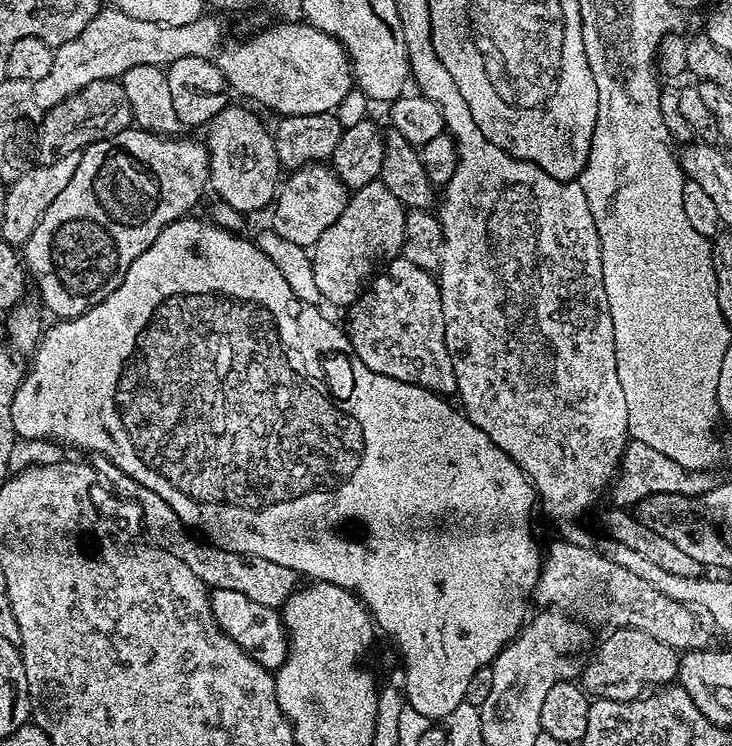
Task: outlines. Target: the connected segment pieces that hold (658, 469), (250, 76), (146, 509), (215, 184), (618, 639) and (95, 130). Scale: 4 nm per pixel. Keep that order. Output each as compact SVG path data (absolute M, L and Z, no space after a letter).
M631 439L620 457L620 465L610 488L612 504L615 507L632 508L639 501L654 494L676 494L684 496L700 496L709 492L714 486L709 473L705 469L684 468L680 463L666 457L661 451L648 447L644 442Z
M307 22L299 23L277 23L277 28L268 28L265 32L256 32L249 40L241 44L225 43L221 47L214 63L220 67L224 80L240 96L277 112L277 117L301 116L302 114L332 114L336 107L348 96L348 91L353 91L354 81L352 79L351 65L344 48L334 37L319 32L313 24Z
M112 468L109 473L107 483L114 489L115 495L127 498L136 505L139 519L142 521L142 528L144 524L145 530L148 531L147 539L152 547L157 548L163 556L169 556L174 562L184 566L197 582L203 587L205 584L205 589L234 590L237 594L244 594L246 598L273 609L297 585L297 573L293 572L291 568L278 566L278 562L266 562L266 558L243 556L237 552L227 552L214 547L193 535L186 525L176 517L174 510L170 510L170 506L166 506L166 502L162 502L162 498L158 498L158 494L154 494L146 486L134 482L134 478L130 478L122 470Z
M226 106L207 125L208 180L219 199L235 212L247 214L273 203L282 176L280 160L276 157L276 142L262 121L242 108Z
M612 628L596 648L592 661L584 668L583 687L605 700L634 700L647 684L668 684L677 679L678 652L640 630Z
M99 80L98 82L90 82L90 86L86 86L82 90L75 92L73 96L67 96L62 102L58 102L56 106L51 108L39 121L40 137L36 140L36 152L40 155L38 158L40 164L53 164L58 158L62 158L66 154L79 154L85 148L89 148L94 142L105 140L111 136L117 136L123 128L129 127L130 113L128 103L124 97L119 83L116 80Z

